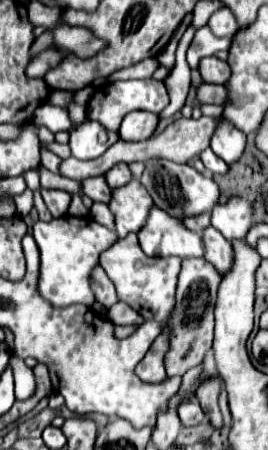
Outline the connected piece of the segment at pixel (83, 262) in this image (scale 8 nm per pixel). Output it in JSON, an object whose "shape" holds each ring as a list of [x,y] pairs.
{"shape":[[[62,216],[52,218],[50,222],[34,224],[34,240],[40,248],[40,294],[50,300],[54,306],[70,306],[70,304],[86,304],[92,306],[94,296],[90,288],[90,272],[98,264],[98,256],[102,250],[116,242],[116,232],[106,230],[90,216]]]}

